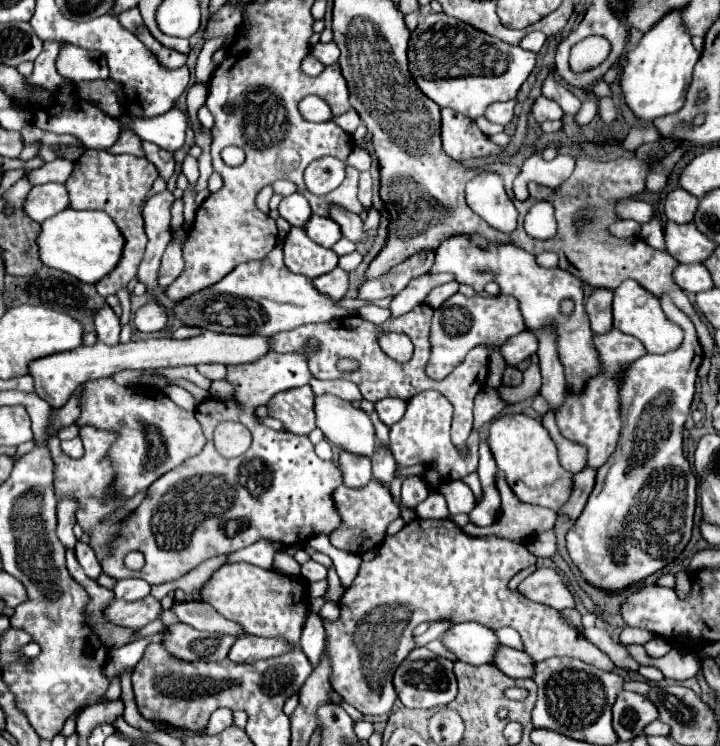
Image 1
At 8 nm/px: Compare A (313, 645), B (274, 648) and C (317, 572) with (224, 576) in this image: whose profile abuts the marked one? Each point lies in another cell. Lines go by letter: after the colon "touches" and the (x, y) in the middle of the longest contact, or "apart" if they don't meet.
A: touches (302, 629)
B: touches (274, 638)
C: touches (304, 579)

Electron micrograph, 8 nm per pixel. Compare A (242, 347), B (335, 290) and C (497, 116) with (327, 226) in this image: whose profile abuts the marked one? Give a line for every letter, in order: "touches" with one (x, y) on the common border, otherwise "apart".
A: apart
B: apart
C: apart

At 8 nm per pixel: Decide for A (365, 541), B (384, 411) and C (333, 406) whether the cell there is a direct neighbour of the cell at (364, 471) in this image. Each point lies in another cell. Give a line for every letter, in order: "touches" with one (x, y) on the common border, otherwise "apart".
A: touches (356, 488)
B: apart
C: touches (355, 455)

